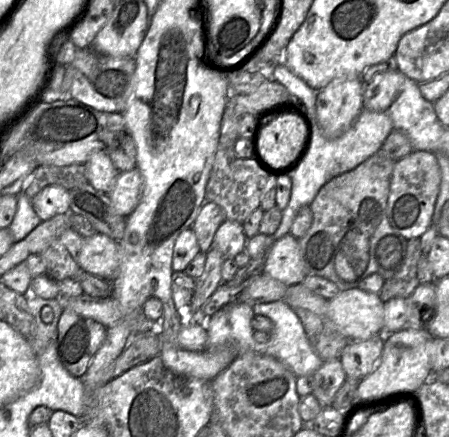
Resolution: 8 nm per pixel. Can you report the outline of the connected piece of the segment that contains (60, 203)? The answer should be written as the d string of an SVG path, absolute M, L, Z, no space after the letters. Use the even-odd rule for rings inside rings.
M49 185L31 200L31 205L40 220L47 221L70 210L69 193L60 185Z

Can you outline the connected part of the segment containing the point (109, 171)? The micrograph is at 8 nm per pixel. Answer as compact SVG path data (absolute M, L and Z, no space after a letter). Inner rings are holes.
M94 151L84 165L88 182L95 189L108 195L114 188L119 174L109 157L108 151Z

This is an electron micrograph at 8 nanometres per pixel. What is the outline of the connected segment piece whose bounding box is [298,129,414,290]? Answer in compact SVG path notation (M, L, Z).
M394 129L376 154L355 169L333 178L320 189L310 204L313 222L306 234L298 239L307 275L321 276L334 282L340 290L346 290L356 288L371 274L377 273L386 280L401 269L405 259L407 239L390 225L387 217L387 201L395 162L413 151L406 134Z

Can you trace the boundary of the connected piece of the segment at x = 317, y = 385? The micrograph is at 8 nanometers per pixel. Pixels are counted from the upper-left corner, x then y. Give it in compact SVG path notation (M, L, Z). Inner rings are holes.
M335 358L323 362L312 377L312 394L322 406L328 406L331 405L334 397L343 385L346 374L340 358Z

